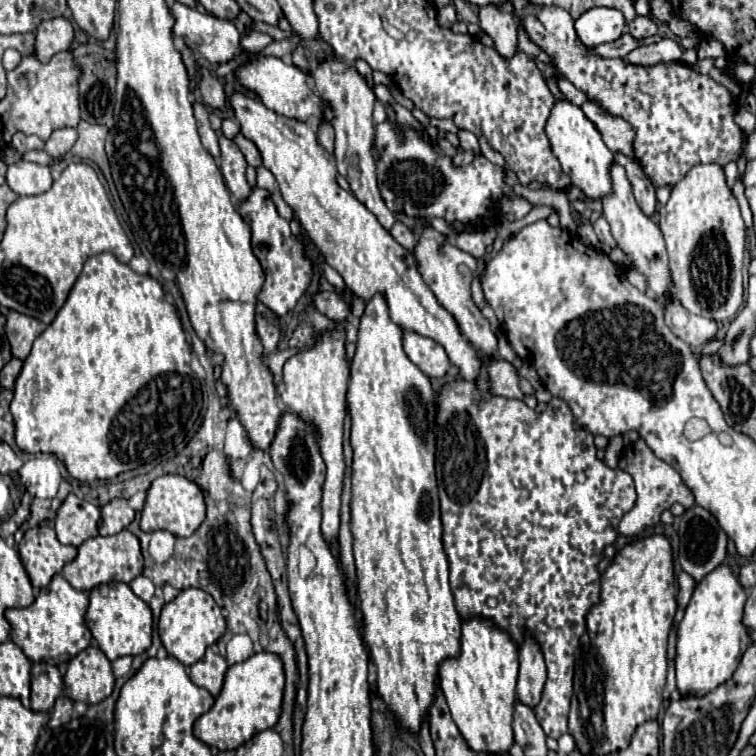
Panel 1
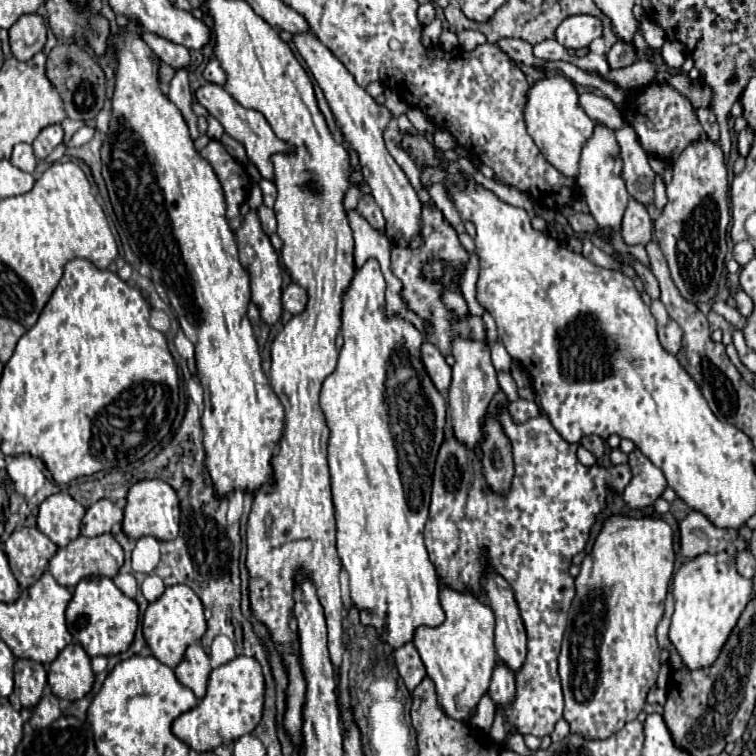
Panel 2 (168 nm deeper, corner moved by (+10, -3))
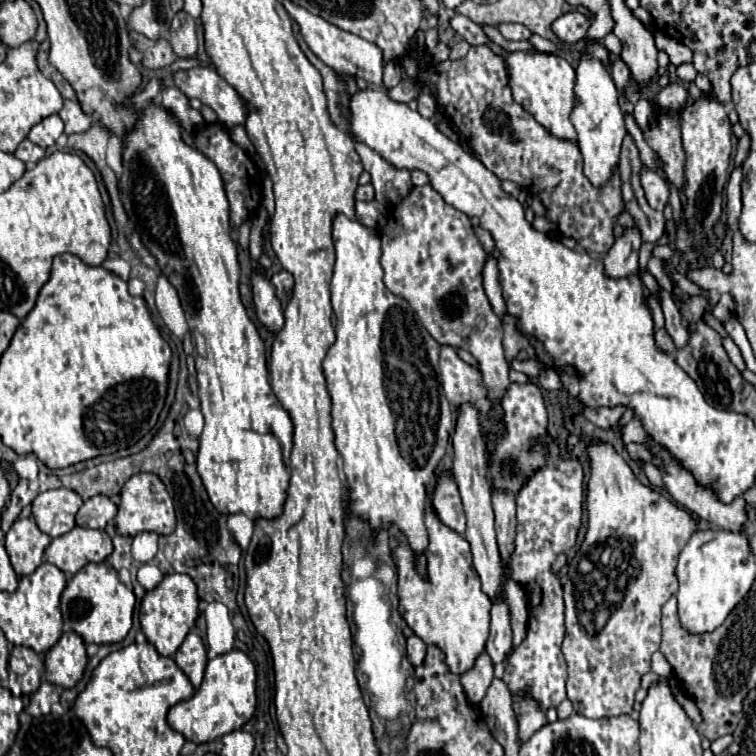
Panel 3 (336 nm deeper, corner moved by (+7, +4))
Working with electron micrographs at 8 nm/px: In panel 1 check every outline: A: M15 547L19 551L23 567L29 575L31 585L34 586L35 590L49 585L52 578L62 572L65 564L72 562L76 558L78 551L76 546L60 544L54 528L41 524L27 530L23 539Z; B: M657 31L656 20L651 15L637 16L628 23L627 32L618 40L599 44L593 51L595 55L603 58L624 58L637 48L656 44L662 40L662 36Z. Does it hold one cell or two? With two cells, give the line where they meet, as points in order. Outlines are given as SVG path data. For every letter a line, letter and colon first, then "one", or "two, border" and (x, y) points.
A: one
B: two, border (627, 32), (636, 38), (644, 38), (658, 33)

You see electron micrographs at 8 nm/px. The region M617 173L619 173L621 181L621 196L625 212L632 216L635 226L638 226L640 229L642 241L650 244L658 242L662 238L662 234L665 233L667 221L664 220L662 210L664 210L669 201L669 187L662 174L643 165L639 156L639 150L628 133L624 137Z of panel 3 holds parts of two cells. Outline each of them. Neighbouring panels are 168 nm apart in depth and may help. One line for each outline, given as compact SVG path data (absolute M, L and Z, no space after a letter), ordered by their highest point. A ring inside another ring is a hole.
M626 133L617 168L621 181L621 196L625 212L628 212L635 226L640 229L642 241L654 244L665 233L666 220L662 211L649 206L640 182L643 163L632 137Z
M642 165L640 182L649 206L654 210L664 210L670 195L665 177L662 174L647 168L646 165Z

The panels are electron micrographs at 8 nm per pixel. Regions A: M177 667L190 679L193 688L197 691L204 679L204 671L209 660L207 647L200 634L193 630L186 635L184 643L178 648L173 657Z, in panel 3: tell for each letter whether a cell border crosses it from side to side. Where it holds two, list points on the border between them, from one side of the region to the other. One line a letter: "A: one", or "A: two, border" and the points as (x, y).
A: one

